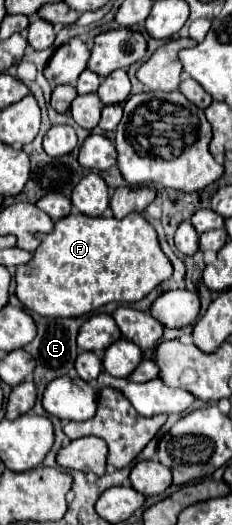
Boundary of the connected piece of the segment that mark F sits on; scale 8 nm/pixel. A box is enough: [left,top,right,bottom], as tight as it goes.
[16,212,172,318]

